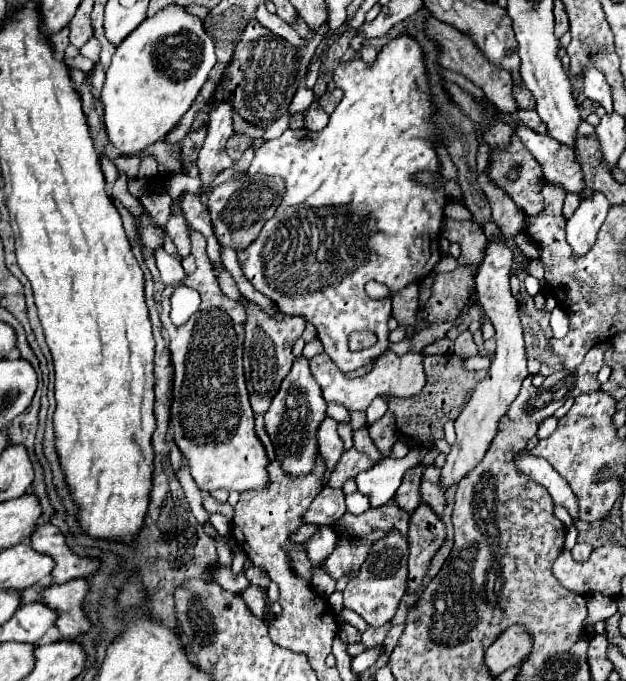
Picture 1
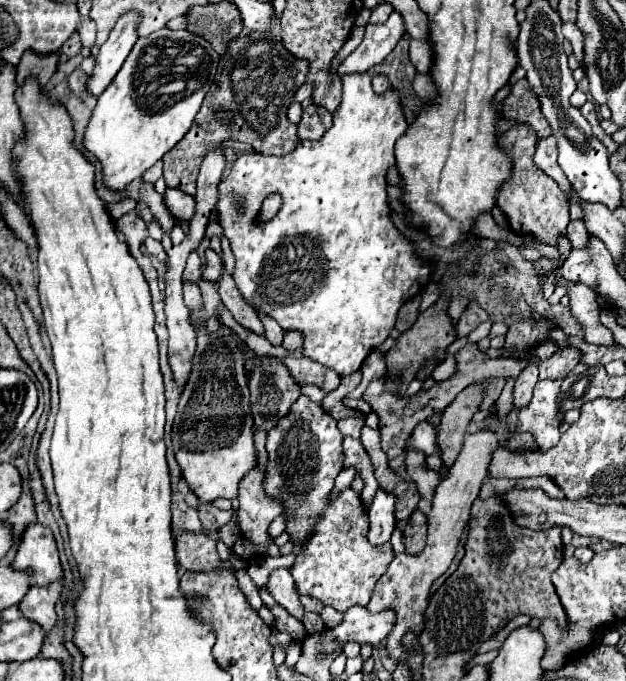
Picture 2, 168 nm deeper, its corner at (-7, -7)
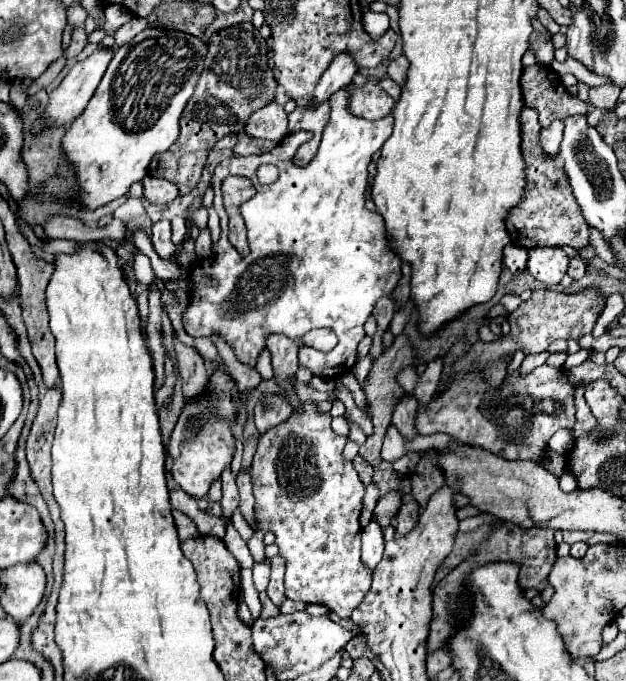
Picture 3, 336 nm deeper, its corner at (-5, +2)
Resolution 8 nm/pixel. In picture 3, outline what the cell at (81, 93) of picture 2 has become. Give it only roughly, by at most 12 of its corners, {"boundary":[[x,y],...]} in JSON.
{"boundary":[[84,24],[73,29],[66,59],[76,55],[87,45]]}

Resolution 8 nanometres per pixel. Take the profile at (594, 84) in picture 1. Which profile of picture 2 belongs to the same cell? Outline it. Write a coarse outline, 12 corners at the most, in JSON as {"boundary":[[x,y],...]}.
{"boundary":[[564,22],[562,32],[572,42],[574,56],[582,64],[582,34],[574,22]]}

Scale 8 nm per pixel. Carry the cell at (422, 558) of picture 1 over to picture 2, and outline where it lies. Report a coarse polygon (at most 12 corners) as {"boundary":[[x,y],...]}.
{"boundary":[[420,510],[404,524],[404,546],[420,554],[426,544],[426,516]]}

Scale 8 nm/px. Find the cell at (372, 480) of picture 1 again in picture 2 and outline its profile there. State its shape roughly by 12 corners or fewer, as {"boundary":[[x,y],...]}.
{"boundary":[[378,490],[368,510],[368,542],[382,546],[396,526],[392,494]]}

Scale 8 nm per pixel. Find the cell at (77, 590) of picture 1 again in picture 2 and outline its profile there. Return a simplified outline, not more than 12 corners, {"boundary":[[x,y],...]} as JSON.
{"boundary":[[62,584],[30,586],[18,610],[50,632]]}

